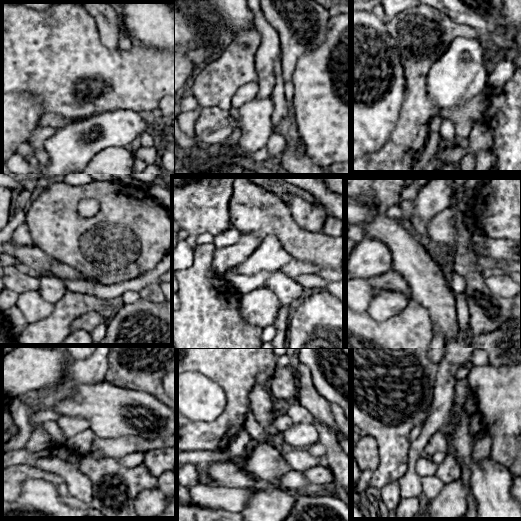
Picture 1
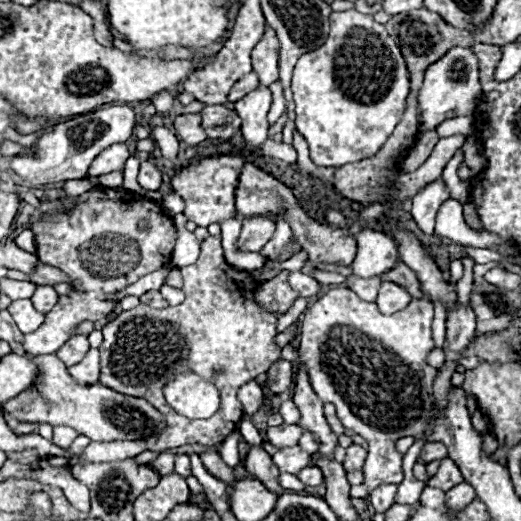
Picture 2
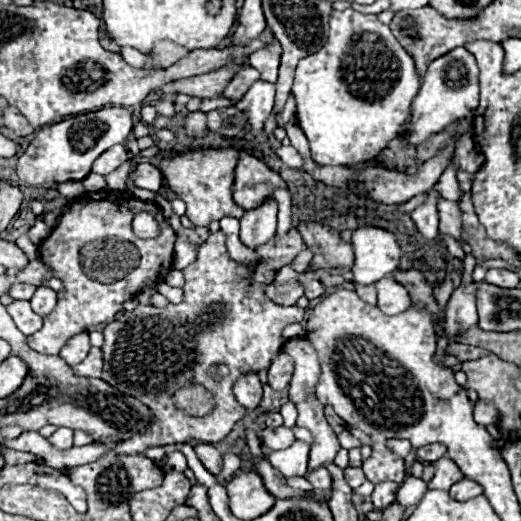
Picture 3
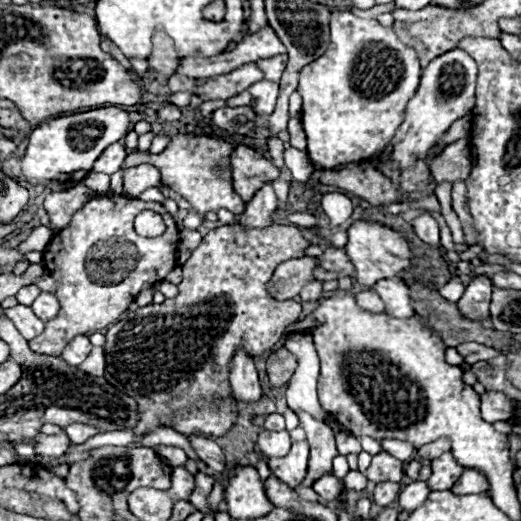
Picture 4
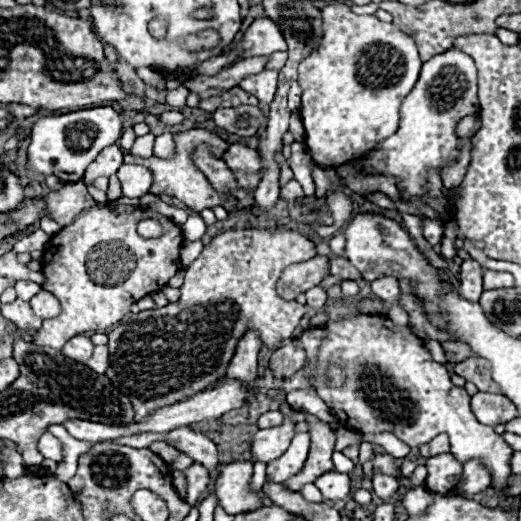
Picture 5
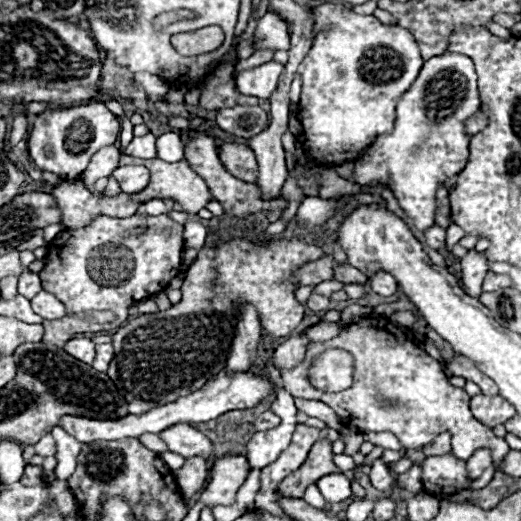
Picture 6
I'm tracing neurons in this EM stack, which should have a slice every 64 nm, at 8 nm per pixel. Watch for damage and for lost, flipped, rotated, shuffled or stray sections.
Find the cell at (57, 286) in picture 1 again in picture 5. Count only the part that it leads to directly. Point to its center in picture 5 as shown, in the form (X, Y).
(44, 305)

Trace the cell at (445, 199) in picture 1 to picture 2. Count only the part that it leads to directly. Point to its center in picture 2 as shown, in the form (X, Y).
(425, 205)

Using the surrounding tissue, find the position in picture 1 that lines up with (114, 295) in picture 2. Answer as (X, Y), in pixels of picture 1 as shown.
(116, 290)

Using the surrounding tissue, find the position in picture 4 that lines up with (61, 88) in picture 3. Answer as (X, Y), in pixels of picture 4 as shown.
(59, 87)

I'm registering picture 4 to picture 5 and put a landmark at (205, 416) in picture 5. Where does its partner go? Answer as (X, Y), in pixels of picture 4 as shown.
(207, 414)

